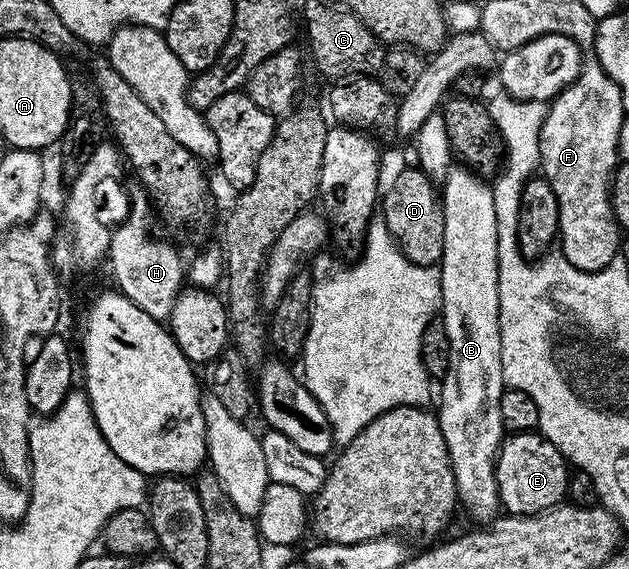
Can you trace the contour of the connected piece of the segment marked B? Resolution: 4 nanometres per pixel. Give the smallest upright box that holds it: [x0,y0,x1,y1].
[437,168,505,524]

